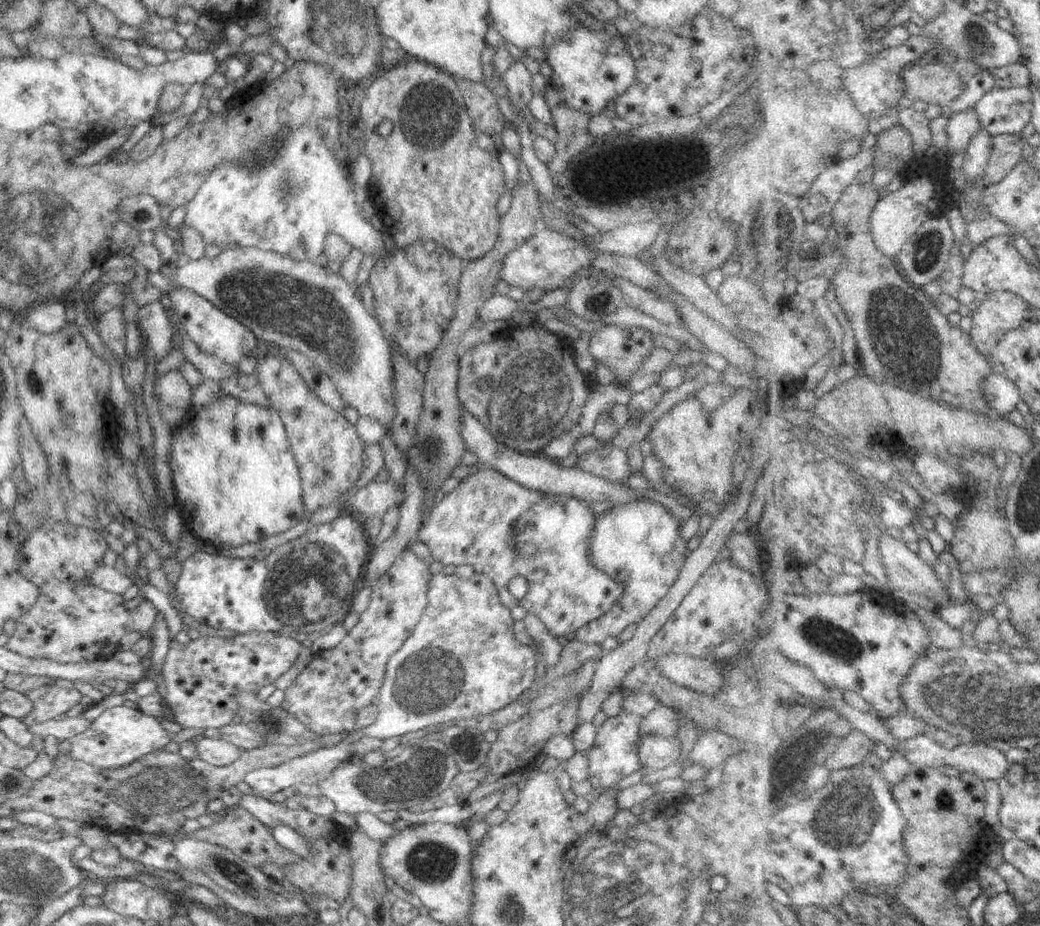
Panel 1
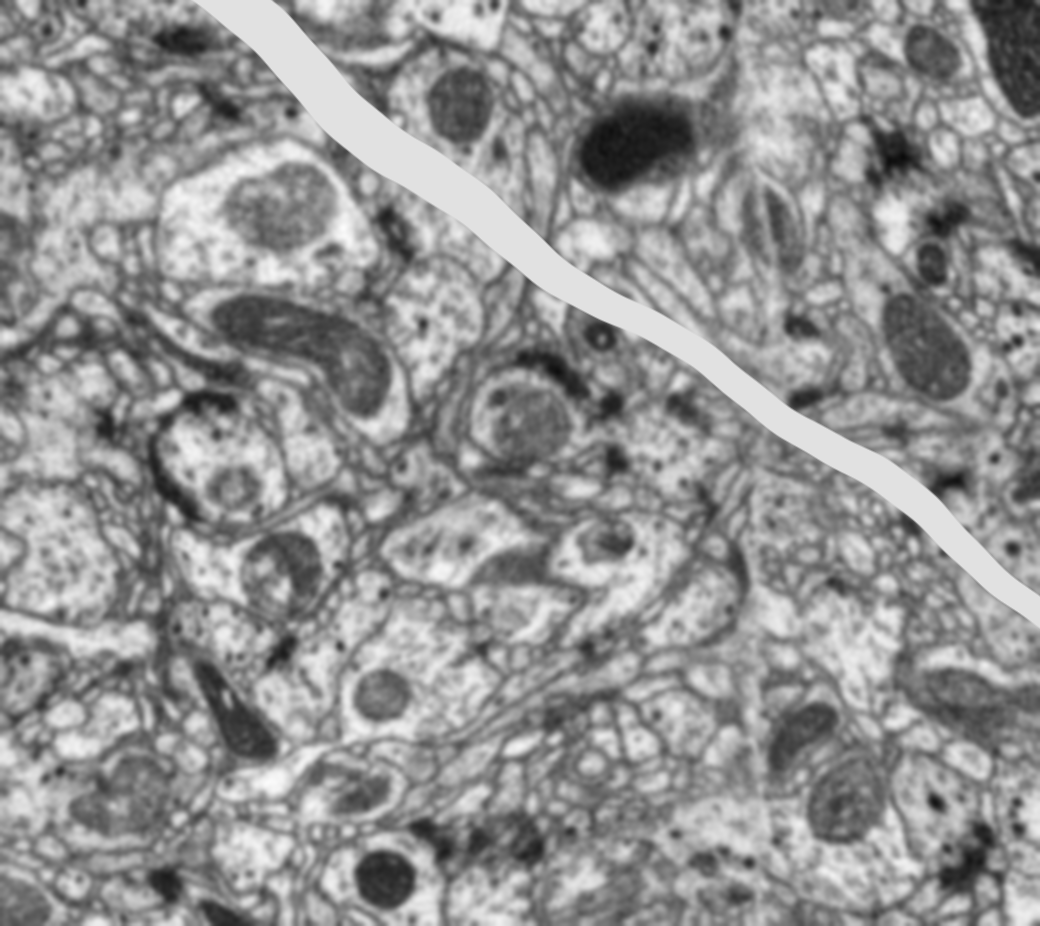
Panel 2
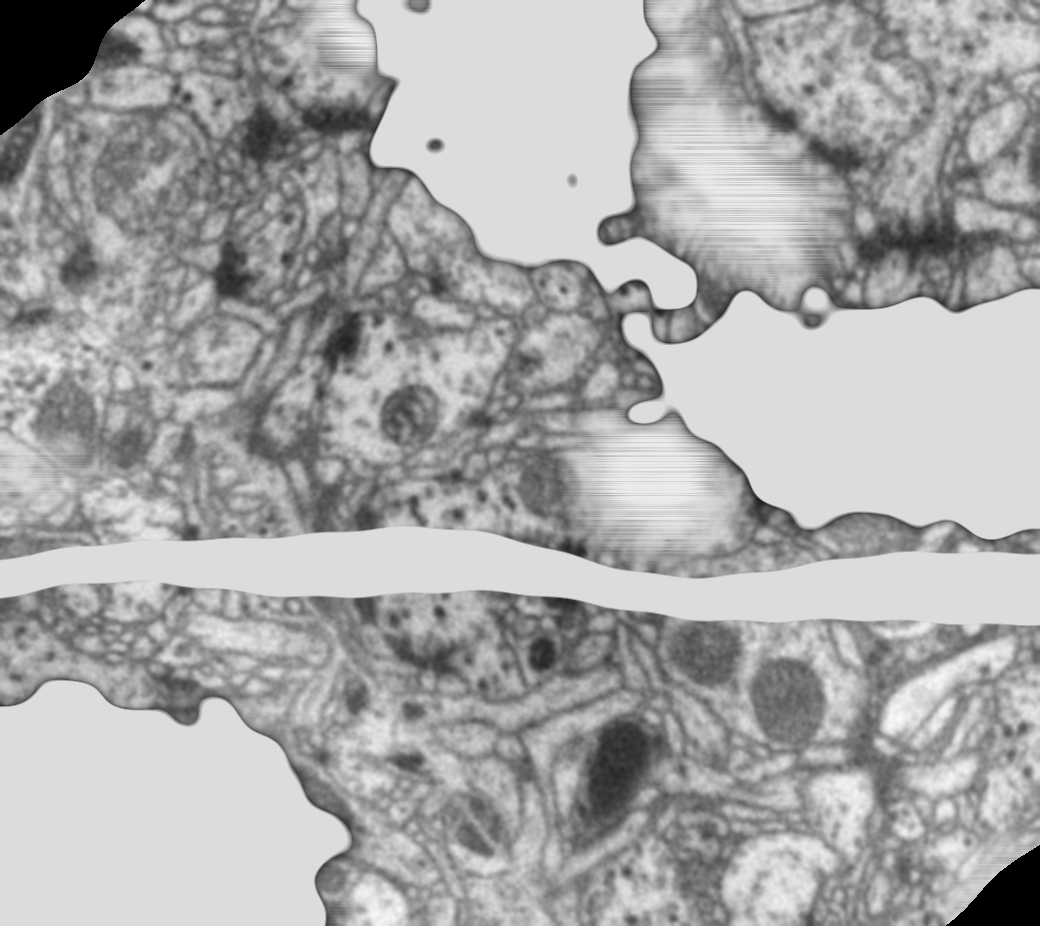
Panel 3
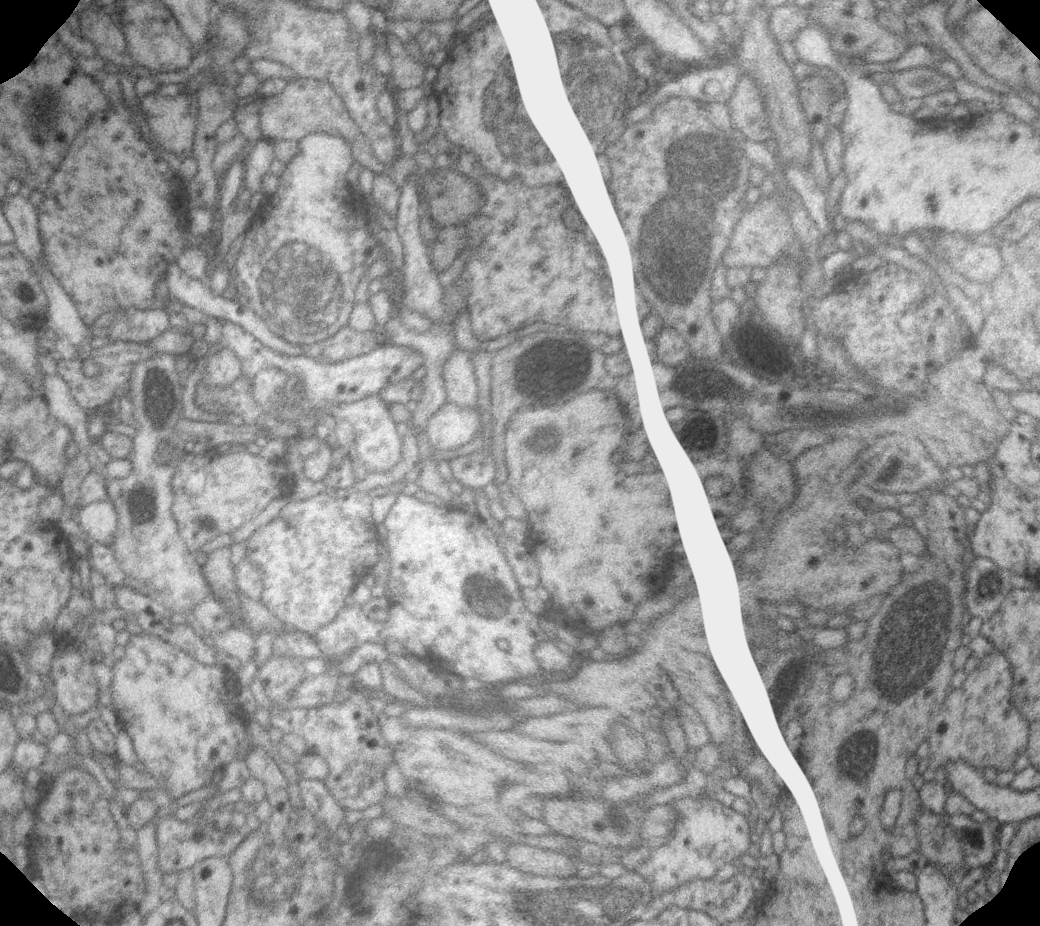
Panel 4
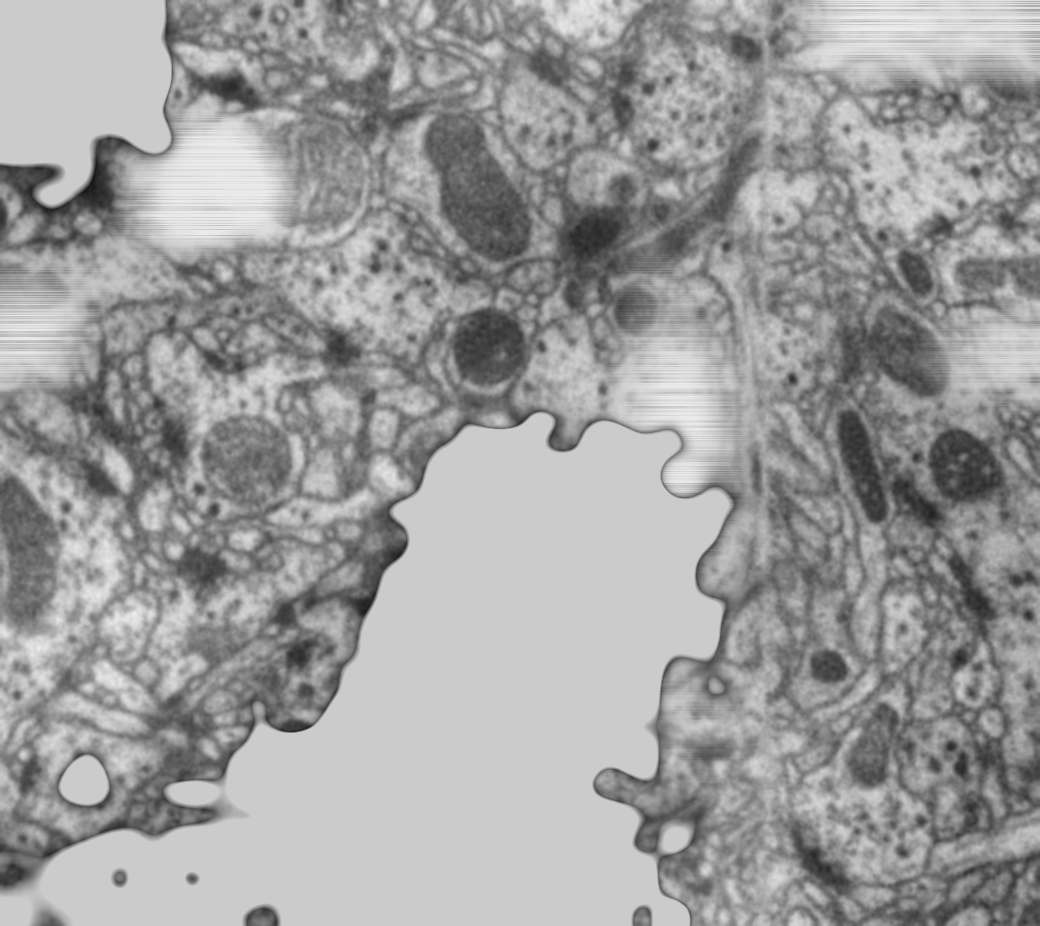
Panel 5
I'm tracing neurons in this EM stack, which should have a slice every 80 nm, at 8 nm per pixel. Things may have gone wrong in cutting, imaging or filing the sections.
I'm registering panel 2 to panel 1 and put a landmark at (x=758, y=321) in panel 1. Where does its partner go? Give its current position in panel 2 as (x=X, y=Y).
(x=769, y=337)

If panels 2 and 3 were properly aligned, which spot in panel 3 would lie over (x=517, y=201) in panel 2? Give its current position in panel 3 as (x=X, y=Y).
(x=694, y=655)

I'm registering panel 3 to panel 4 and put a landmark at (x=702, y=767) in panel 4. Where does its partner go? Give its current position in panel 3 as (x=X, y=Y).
(x=205, y=602)

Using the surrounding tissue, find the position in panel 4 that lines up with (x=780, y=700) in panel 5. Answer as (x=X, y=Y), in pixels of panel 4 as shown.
(x=543, y=805)

